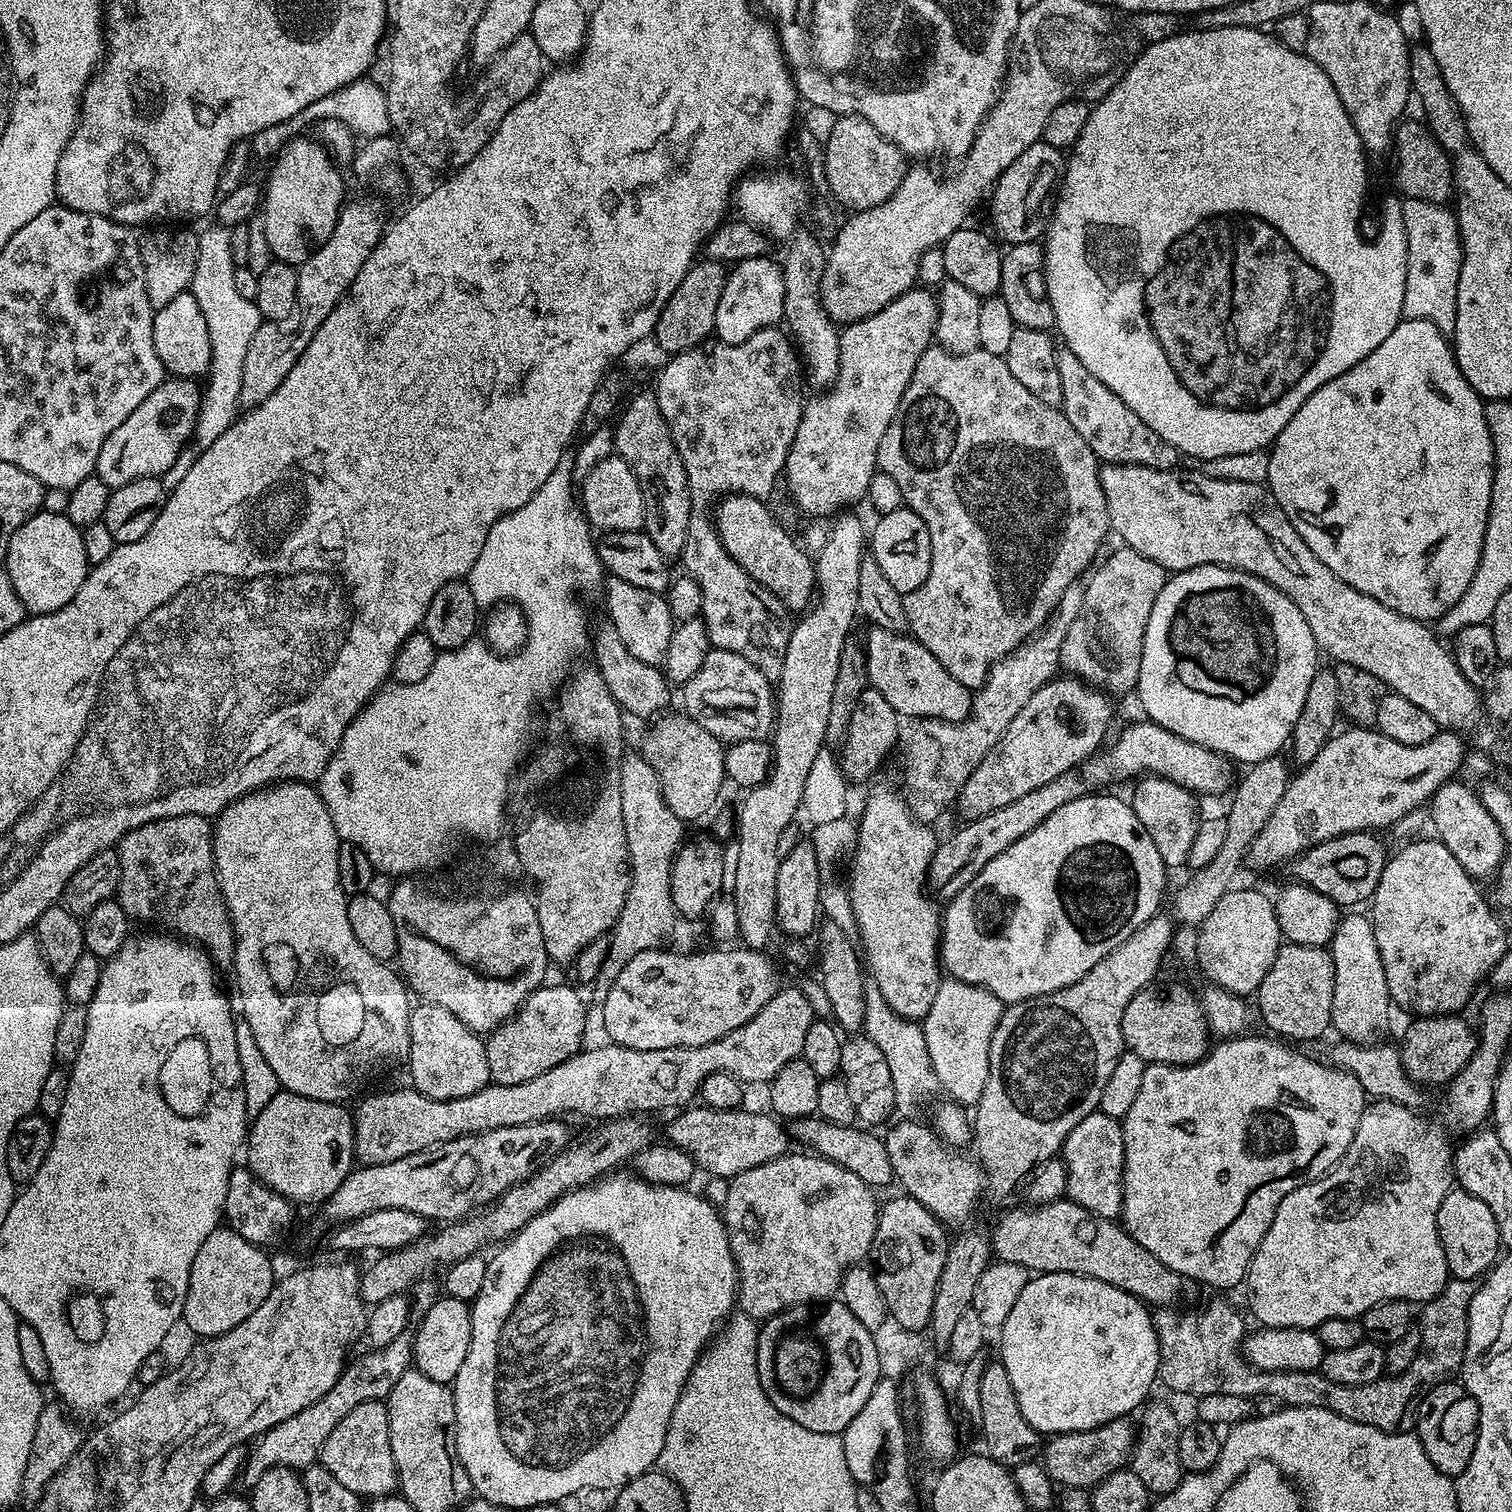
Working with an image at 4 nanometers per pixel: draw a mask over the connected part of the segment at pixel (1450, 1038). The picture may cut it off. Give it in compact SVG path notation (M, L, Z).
M1463 1015L1451 1016L1421 1016L1413 1019L1413 1024L1404 1032L1404 1037L1398 1040L1400 1061L1406 1074L1415 1084L1441 1084L1447 1086L1454 1077L1470 1062L1476 1053L1477 1033L1463 1020Z

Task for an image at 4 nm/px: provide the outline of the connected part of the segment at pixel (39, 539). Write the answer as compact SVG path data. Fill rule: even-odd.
M63 511L36 512L10 538L8 552L2 557L3 571L7 572L18 598L29 613L57 612L78 594L90 565L86 546L82 546L82 531L70 522Z

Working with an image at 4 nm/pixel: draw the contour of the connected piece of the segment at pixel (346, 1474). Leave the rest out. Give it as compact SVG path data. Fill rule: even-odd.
M383 1400L374 1402L362 1402L362 1406L354 1406L334 1430L330 1430L330 1438L320 1451L319 1463L323 1464L346 1490L354 1490L354 1494L361 1498L375 1498L377 1496L391 1496L397 1491L396 1467L394 1466L394 1454L390 1450L390 1426L388 1425L388 1406Z

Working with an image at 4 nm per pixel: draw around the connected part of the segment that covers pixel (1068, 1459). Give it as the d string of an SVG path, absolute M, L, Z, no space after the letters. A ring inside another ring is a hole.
M1131 1419L1111 1420L1097 1428L1085 1432L1061 1432L1053 1435L1052 1440L1043 1445L1042 1465L1049 1478L1057 1485L1080 1487L1091 1490L1101 1484L1110 1474L1121 1471L1129 1463L1132 1446L1138 1431Z

